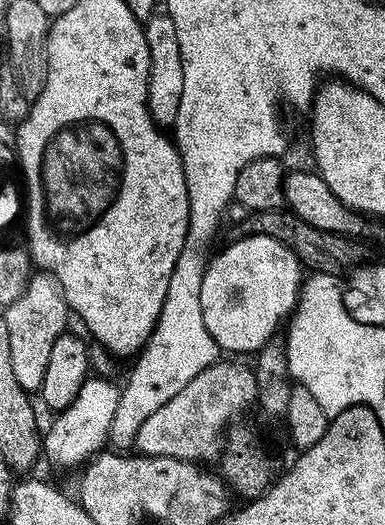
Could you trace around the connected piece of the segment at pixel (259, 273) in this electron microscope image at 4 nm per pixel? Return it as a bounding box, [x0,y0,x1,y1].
[201,236,305,354]

